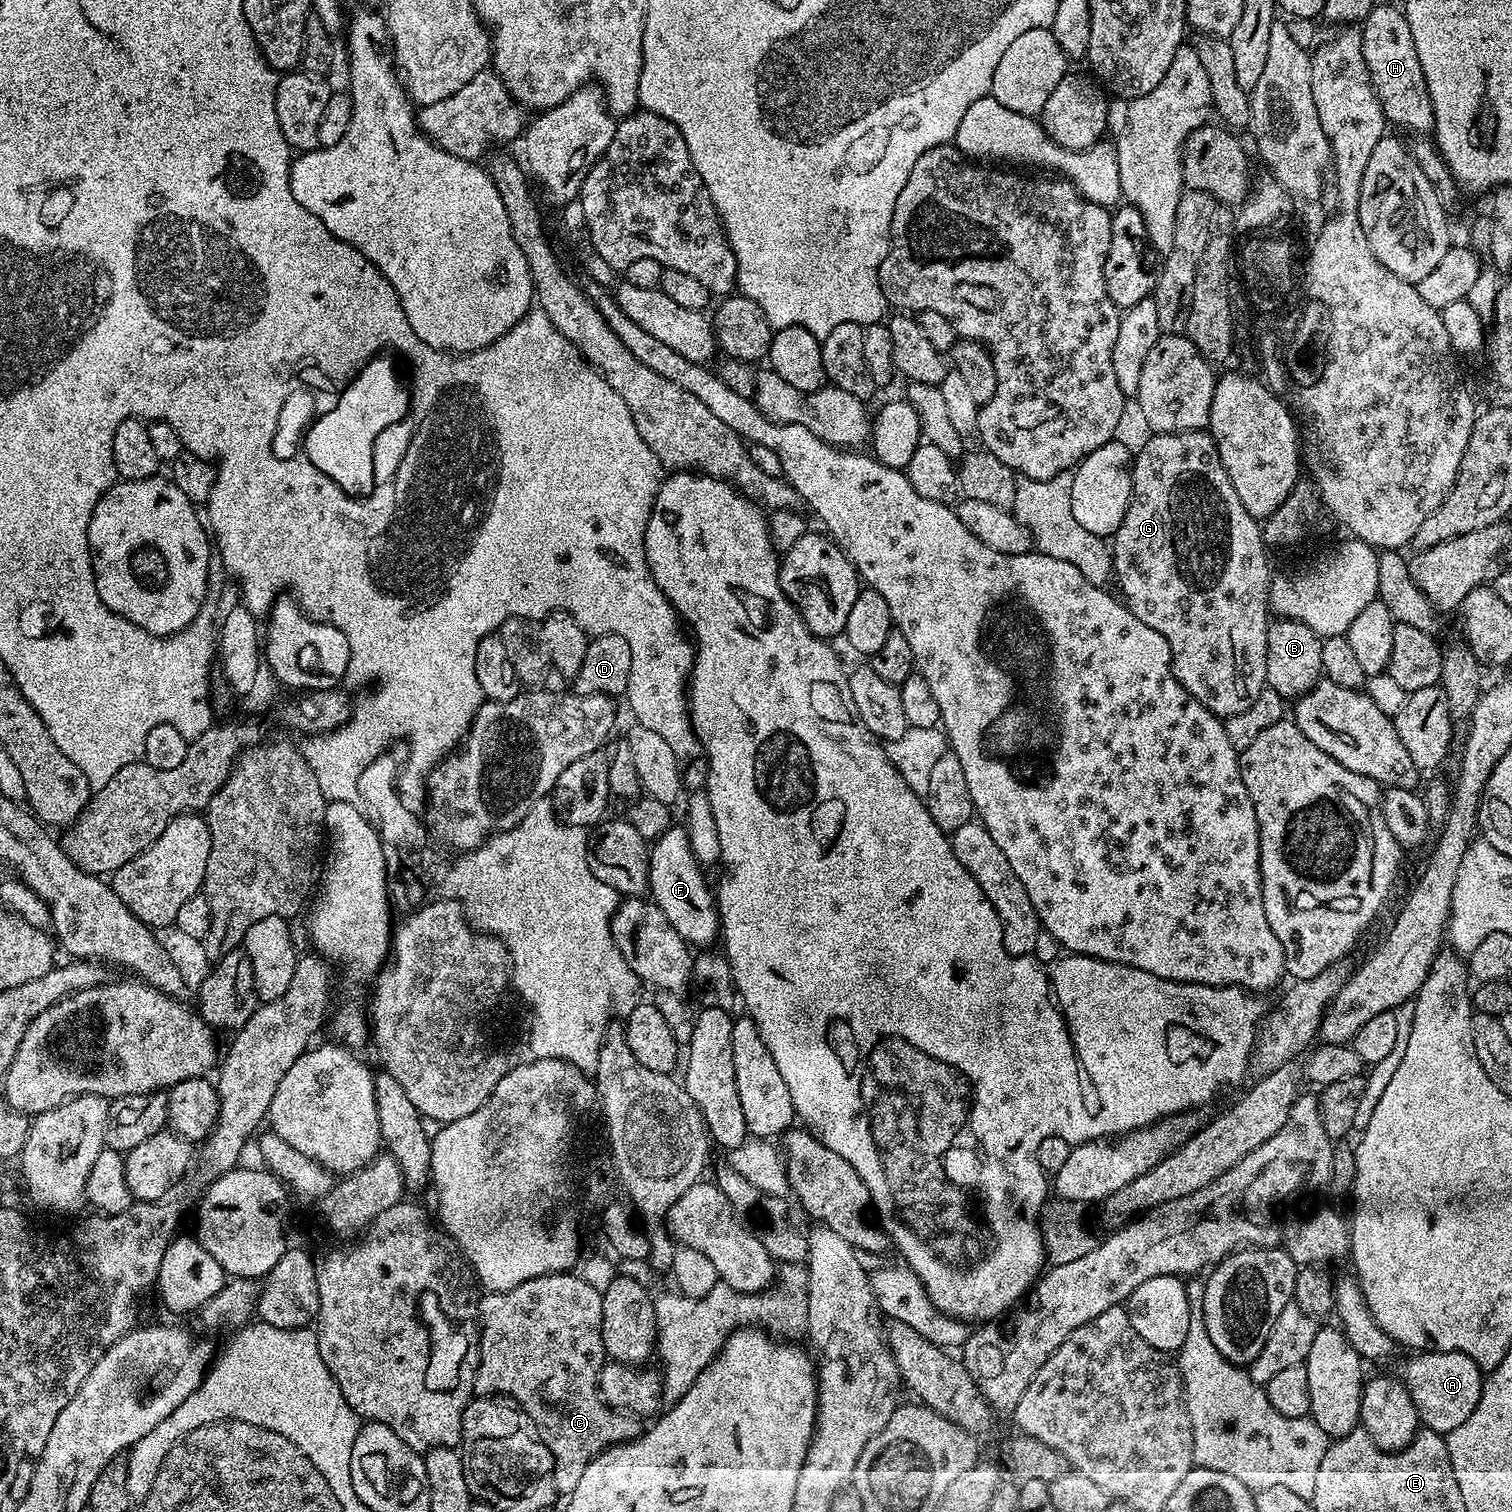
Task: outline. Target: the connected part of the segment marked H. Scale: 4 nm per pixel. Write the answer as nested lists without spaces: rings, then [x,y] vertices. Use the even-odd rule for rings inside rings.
[[[1377,3],[1360,28],[1362,58],[1366,58],[1366,70],[1370,70],[1370,82],[1384,111],[1389,125],[1397,124],[1412,134],[1428,134],[1434,126],[1434,108],[1430,92],[1426,90],[1426,78],[1422,74],[1422,62],[1418,62],[1418,50],[1414,50],[1414,34],[1410,34],[1410,22],[1403,11],[1392,4]]]

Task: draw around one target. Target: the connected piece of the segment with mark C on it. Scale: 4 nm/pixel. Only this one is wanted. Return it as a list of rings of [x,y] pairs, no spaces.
[[[552,1272],[549,1276],[539,1276],[530,1282],[522,1282],[522,1286],[514,1286],[514,1290],[505,1292],[484,1292],[479,1297],[480,1305],[480,1361],[476,1371],[475,1395],[480,1398],[500,1397],[507,1398],[511,1403],[517,1404],[532,1420],[532,1425],[540,1435],[541,1442],[550,1450],[552,1455],[552,1484],[557,1493],[571,1494],[574,1486],[578,1486],[586,1466],[590,1466],[592,1459],[605,1448],[613,1448],[616,1444],[624,1444],[627,1440],[636,1440],[644,1431],[646,1424],[641,1417],[632,1416],[628,1412],[614,1410],[600,1397],[596,1383],[600,1368],[606,1363],[604,1347],[602,1346],[602,1298],[604,1293],[594,1290],[579,1274],[567,1272]]]

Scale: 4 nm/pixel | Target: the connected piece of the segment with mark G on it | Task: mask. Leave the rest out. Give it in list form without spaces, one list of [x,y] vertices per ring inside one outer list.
[[[1207,430],[1199,432],[1157,432],[1149,435],[1149,437],[1149,440],[1141,446],[1140,452],[1138,448],[1135,453],[1132,461],[1130,506],[1126,510],[1126,518],[1122,518],[1122,526],[1118,526],[1116,535],[1111,537],[1110,540],[1114,580],[1120,583],[1121,593],[1119,592],[1119,595],[1134,614],[1134,618],[1146,622],[1146,626],[1150,626],[1150,630],[1158,630],[1158,634],[1162,634],[1162,638],[1166,638],[1172,655],[1172,673],[1178,678],[1180,685],[1216,716],[1227,718],[1246,710],[1246,706],[1250,706],[1250,702],[1254,702],[1254,698],[1258,698],[1258,694],[1266,686],[1266,638],[1268,637],[1270,623],[1269,549],[1265,545],[1261,525],[1246,510],[1246,506],[1242,506],[1234,486],[1230,486],[1230,478],[1222,466],[1211,432]]]

